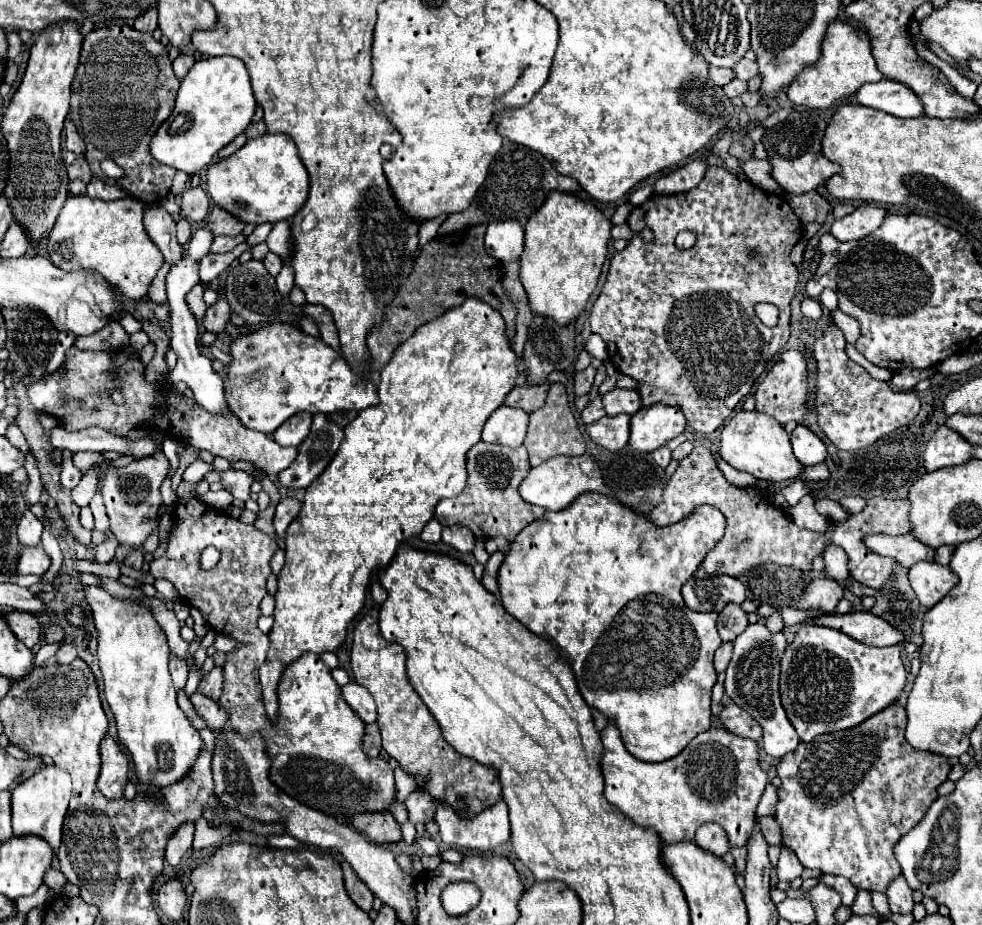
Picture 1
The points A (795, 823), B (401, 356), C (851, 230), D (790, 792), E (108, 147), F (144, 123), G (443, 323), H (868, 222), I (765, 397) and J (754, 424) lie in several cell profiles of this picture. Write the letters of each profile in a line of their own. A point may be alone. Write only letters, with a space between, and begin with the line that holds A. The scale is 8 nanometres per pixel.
A D
B G
C H
E F
I
J

